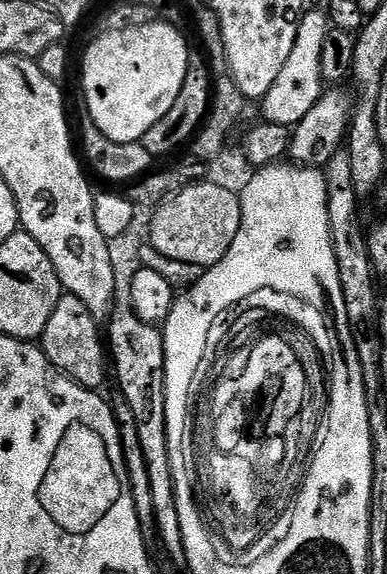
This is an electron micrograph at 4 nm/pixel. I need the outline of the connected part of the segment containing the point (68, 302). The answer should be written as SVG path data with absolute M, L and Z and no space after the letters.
M62 294L59 305L55 307L47 329L39 341L42 351L53 365L75 380L81 387L100 390L107 375L107 353L101 338L100 326L91 317L90 310L74 295Z

